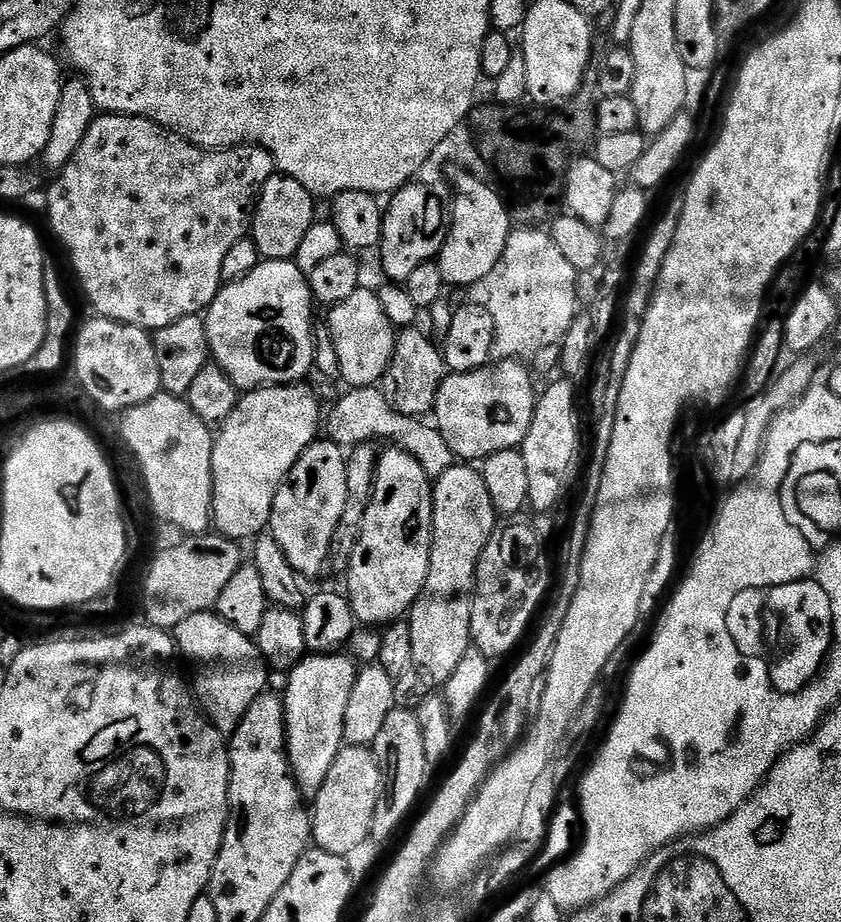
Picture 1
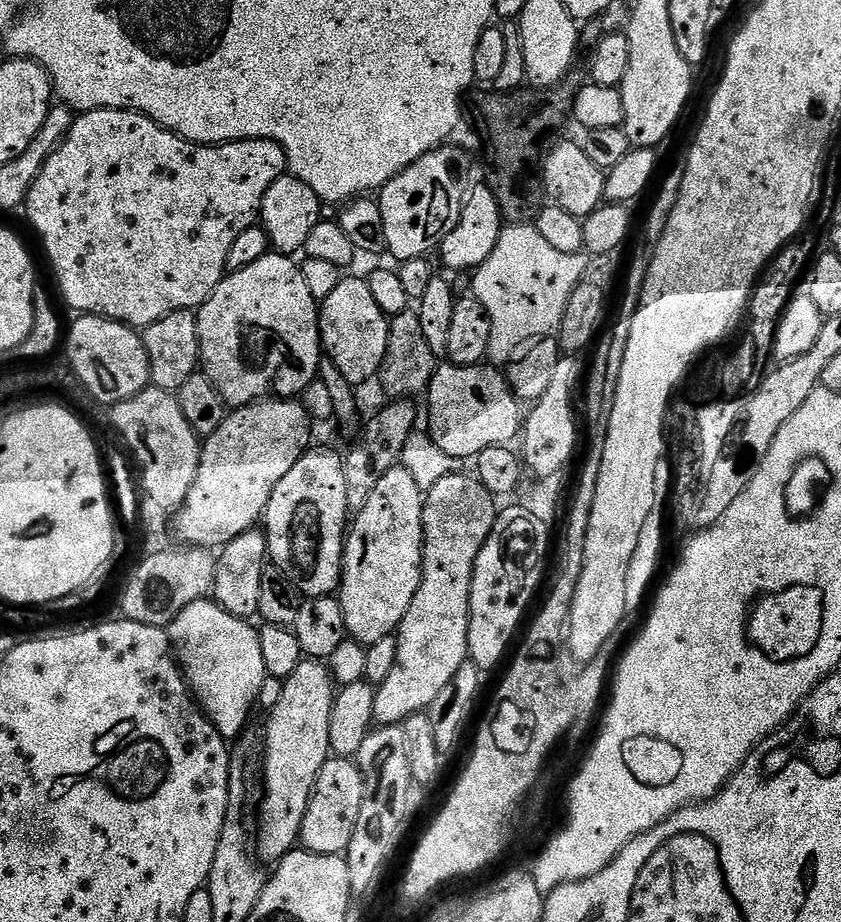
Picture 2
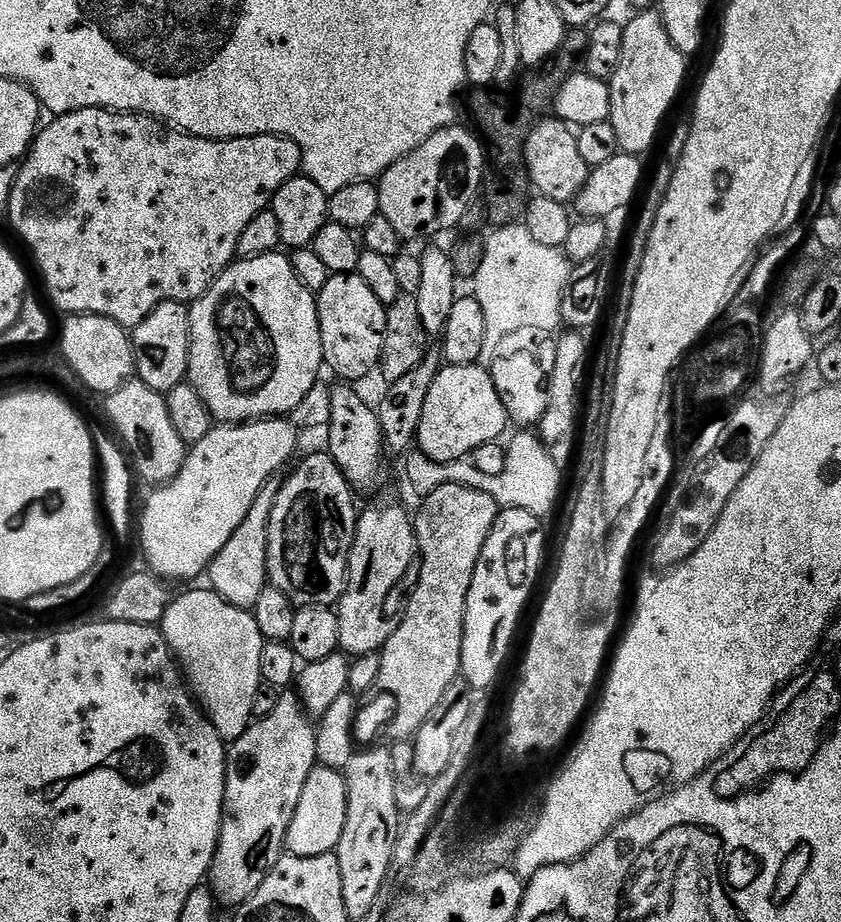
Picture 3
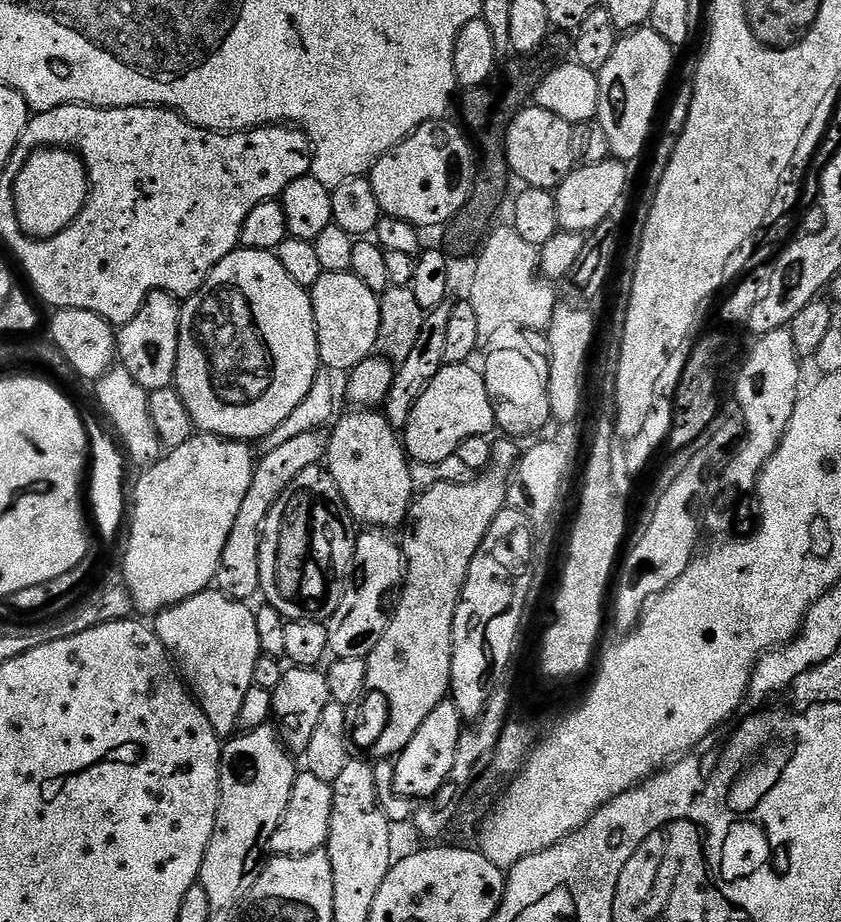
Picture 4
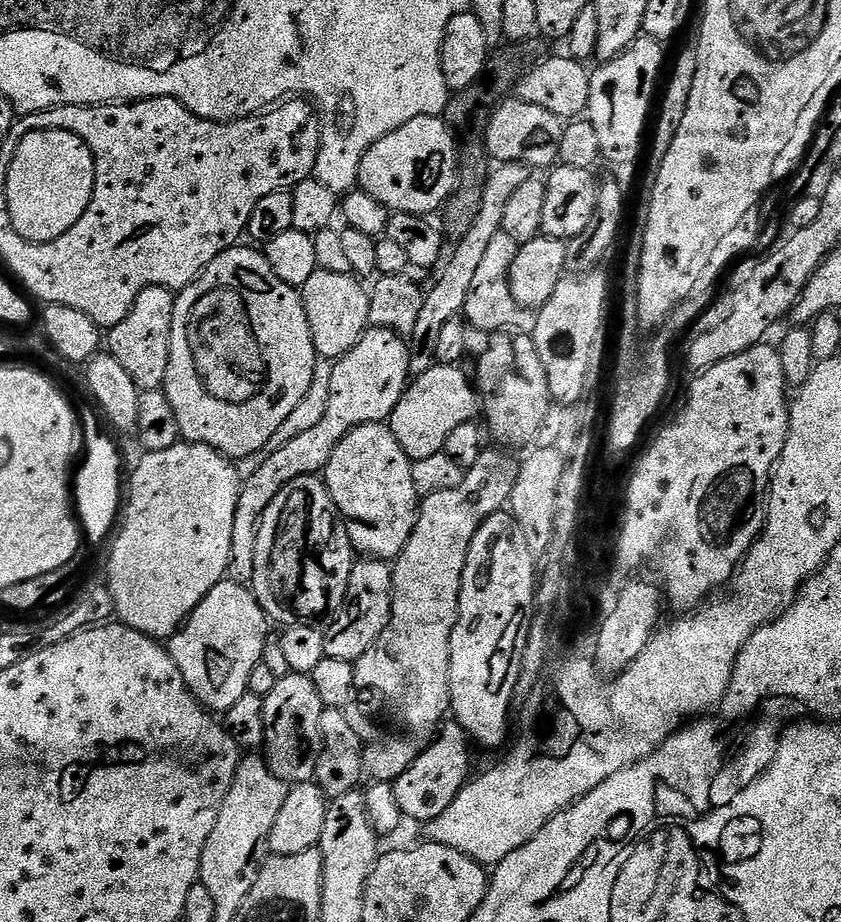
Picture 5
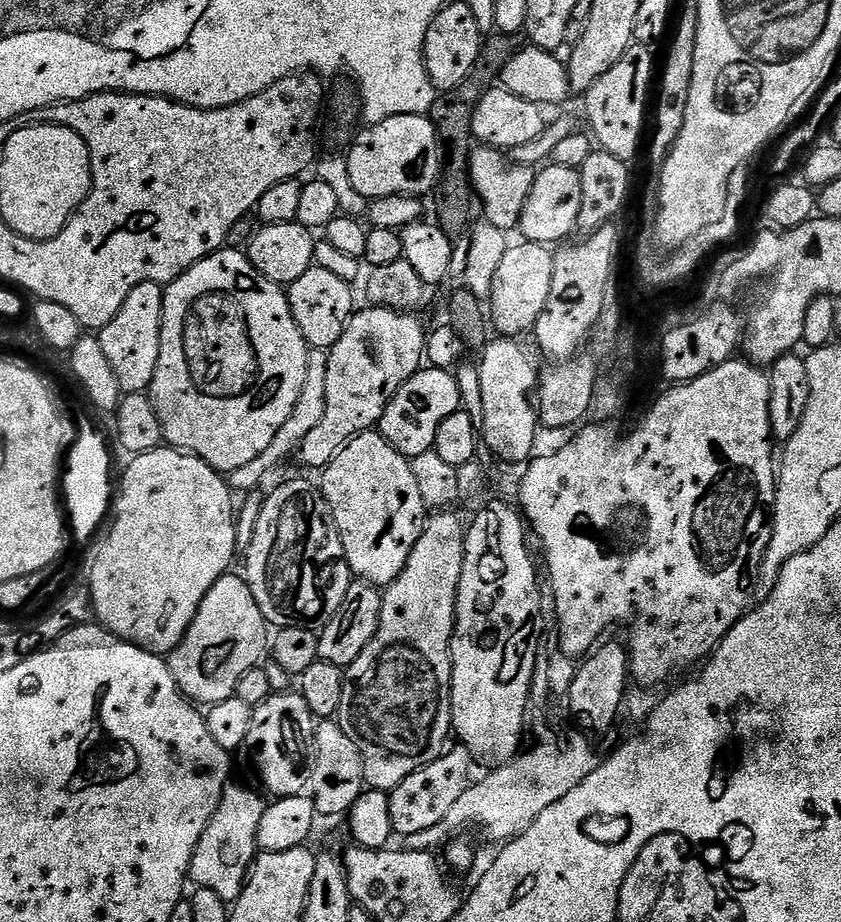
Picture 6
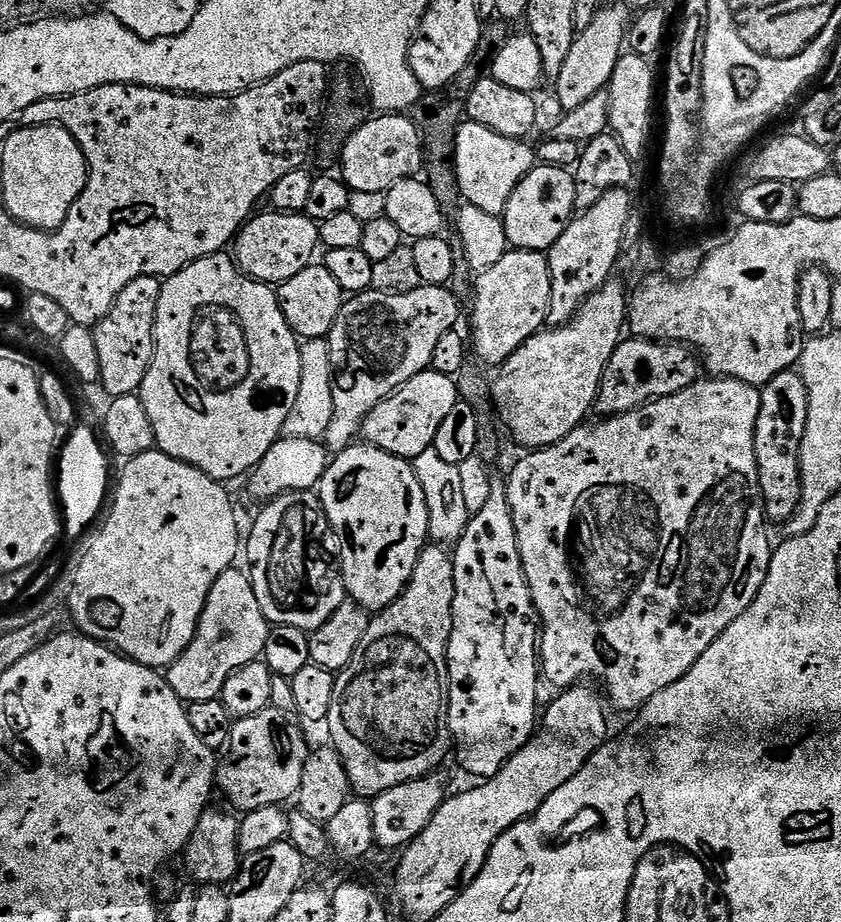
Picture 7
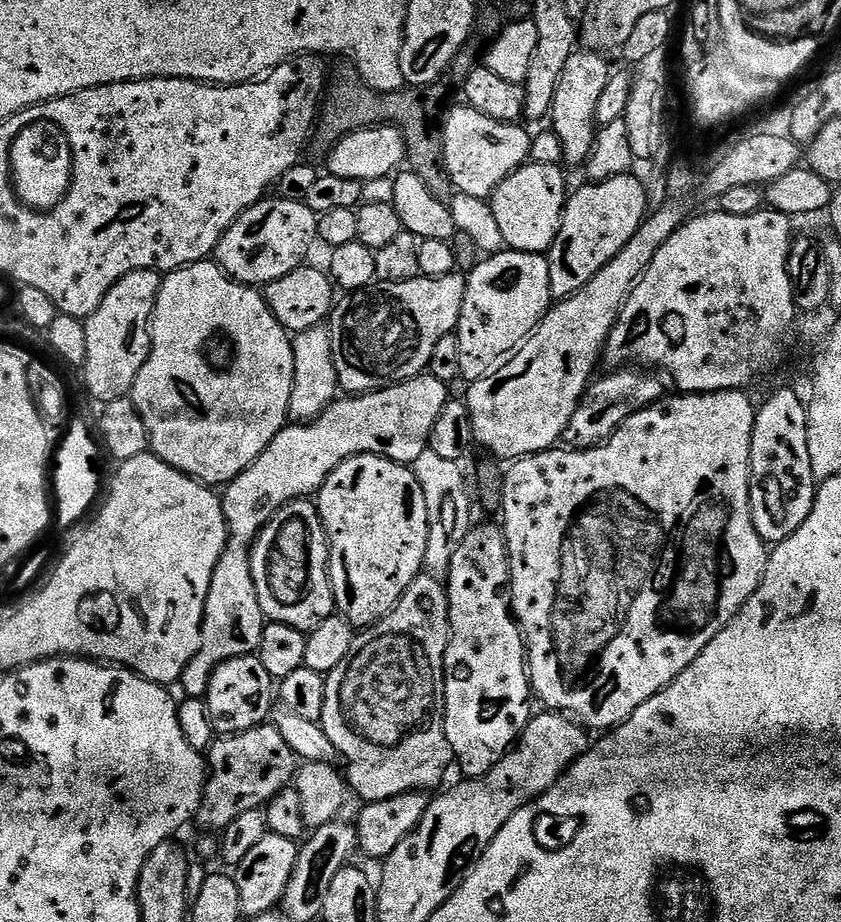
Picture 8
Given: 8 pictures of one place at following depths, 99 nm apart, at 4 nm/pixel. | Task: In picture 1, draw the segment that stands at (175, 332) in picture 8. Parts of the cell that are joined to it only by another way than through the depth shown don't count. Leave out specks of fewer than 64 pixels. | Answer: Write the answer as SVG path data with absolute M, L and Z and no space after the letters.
M295 259L264 260L257 268L250 270L250 274L238 278L233 284L224 284L220 289L220 293L214 298L212 305L207 308L204 316L204 325L208 335L208 350L211 359L226 373L230 378L230 382L234 382L234 386L238 390L255 390L277 384L294 384L303 381L313 371L316 363L316 338L314 335L314 323L312 324L312 308L314 309L314 301L312 291L308 285L307 275L296 265Z

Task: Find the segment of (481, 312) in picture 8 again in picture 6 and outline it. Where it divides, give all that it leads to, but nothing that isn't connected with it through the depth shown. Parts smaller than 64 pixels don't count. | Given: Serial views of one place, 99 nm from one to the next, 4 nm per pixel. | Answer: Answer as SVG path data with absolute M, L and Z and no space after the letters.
M527 242L513 243L508 249L502 266L494 278L490 297L490 320L501 337L516 338L519 332L531 333L550 298L552 279L556 269L554 252L551 247Z

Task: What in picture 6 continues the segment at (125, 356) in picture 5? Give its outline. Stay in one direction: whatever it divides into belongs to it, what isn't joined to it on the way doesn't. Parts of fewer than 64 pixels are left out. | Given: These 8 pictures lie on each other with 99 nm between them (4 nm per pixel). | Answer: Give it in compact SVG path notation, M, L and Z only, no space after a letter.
M142 282L142 286L134 286L134 290L130 290L130 298L126 298L126 302L122 302L122 310L114 314L114 322L99 329L102 351L118 378L121 393L147 393L151 389L154 370L158 370L163 313L164 288L154 282Z

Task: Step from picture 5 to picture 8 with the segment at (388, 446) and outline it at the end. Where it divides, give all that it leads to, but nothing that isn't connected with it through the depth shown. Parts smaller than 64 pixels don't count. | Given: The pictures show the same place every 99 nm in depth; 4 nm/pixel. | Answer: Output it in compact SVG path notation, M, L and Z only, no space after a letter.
M366 454L351 456L330 474L330 478L326 478L318 493L318 507L330 545L328 573L336 599L336 612L351 622L353 629L370 628L394 610L404 591L424 568L428 545L426 494L422 494L422 486L418 486L418 478L409 465Z

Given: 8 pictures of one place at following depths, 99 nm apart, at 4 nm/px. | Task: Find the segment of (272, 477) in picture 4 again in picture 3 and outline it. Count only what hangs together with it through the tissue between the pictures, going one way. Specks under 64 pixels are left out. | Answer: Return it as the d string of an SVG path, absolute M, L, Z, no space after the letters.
M275 479L268 480L262 490L254 498L254 506L250 506L250 514L242 518L242 526L234 530L230 542L218 550L218 554L208 565L206 580L209 580L211 591L217 594L230 606L238 606L245 610L255 609L262 590L269 587L268 579L268 523L274 510L276 496L280 492L280 484Z

